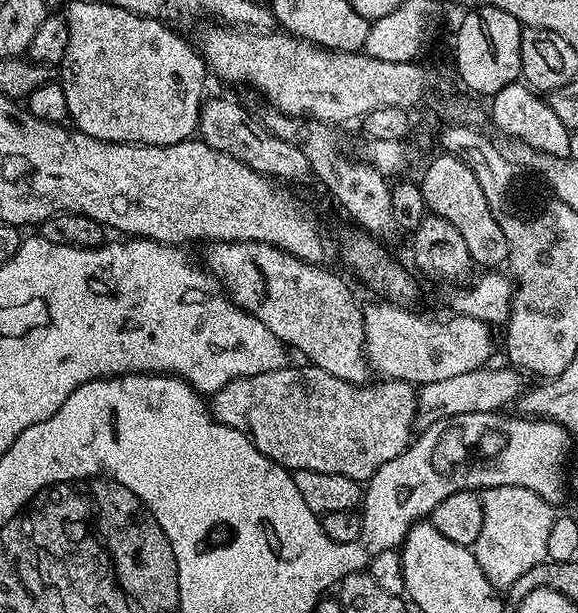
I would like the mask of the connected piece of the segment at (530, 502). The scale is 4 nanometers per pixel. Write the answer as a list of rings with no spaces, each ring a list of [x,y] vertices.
[[[492,487],[481,490],[480,496],[484,507],[484,527],[480,527],[480,535],[472,546],[474,558],[476,563],[480,563],[480,571],[484,571],[490,585],[499,591],[509,590],[524,571],[532,571],[532,567],[547,560],[548,531],[556,513],[547,501],[536,495],[536,491],[524,487]]]

